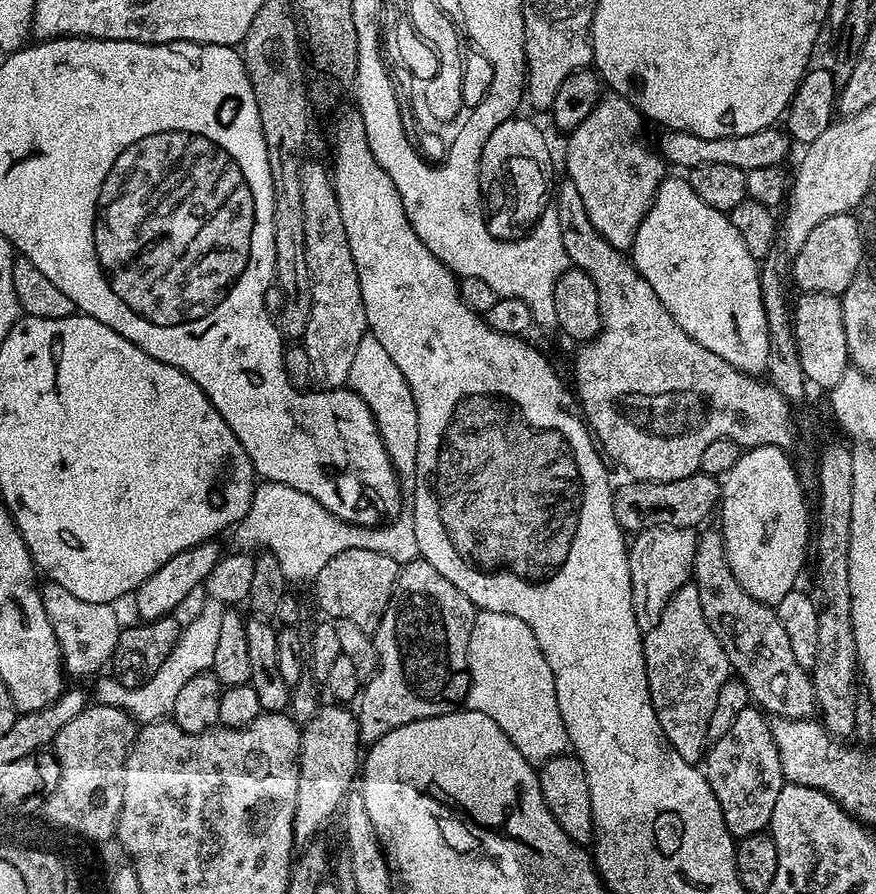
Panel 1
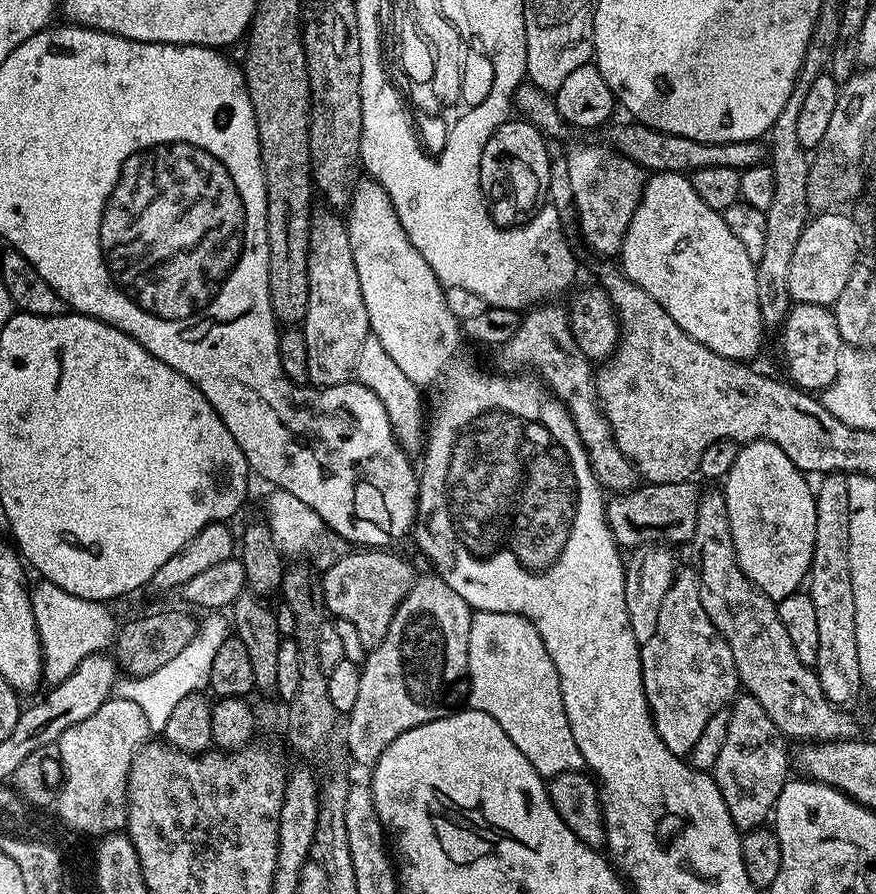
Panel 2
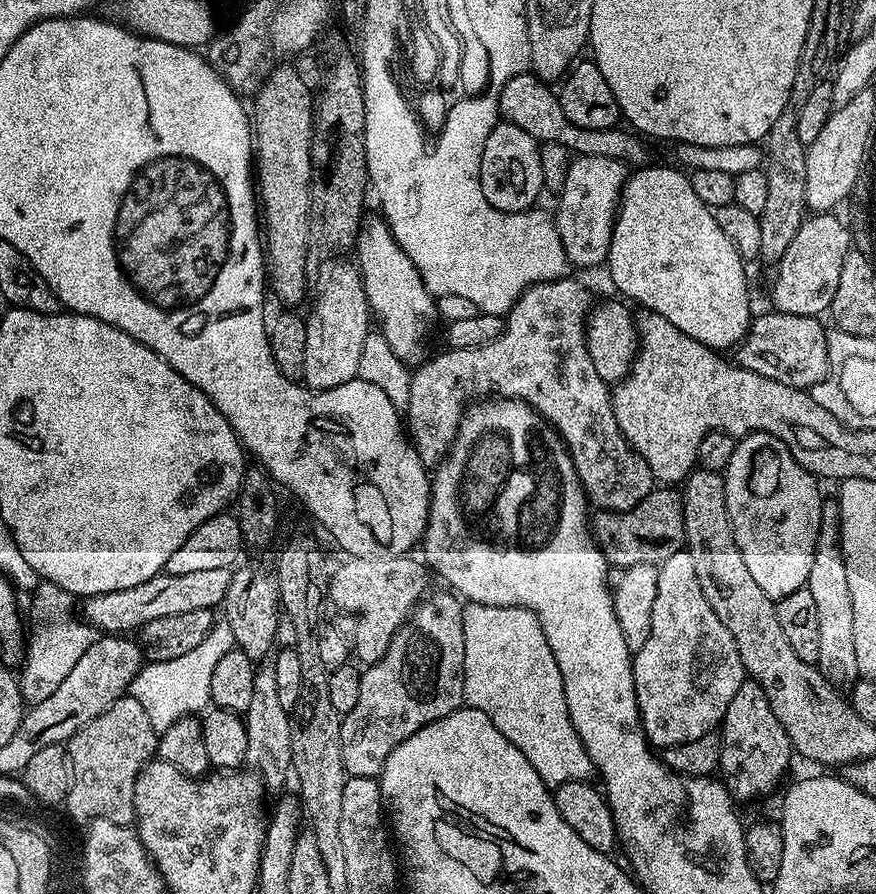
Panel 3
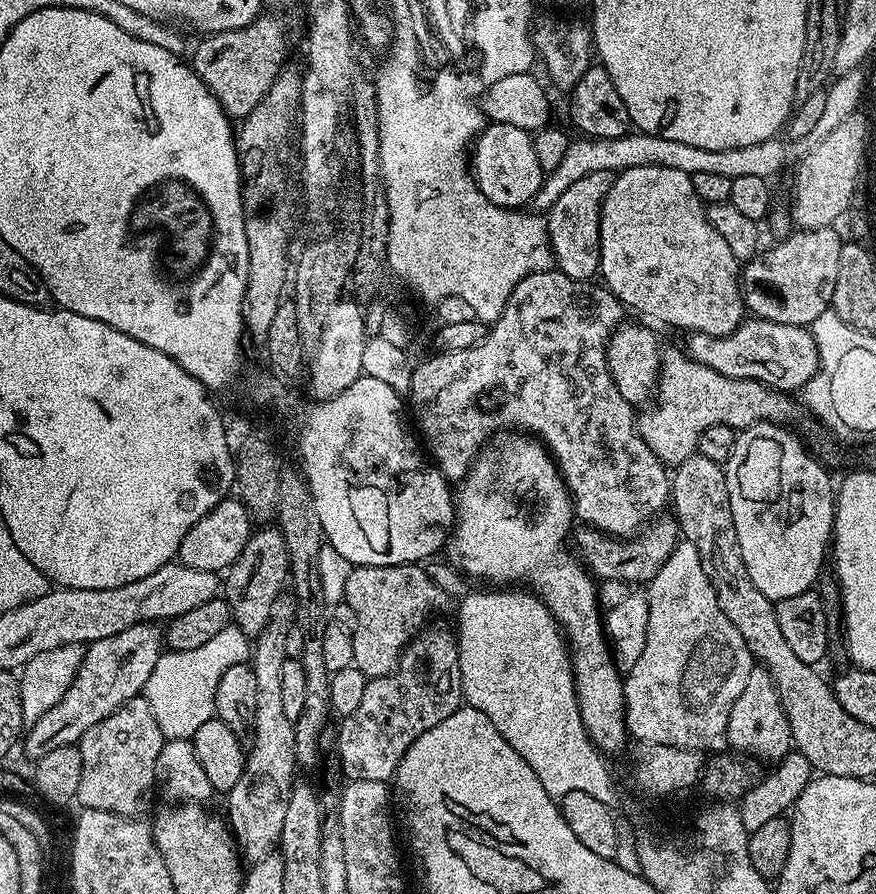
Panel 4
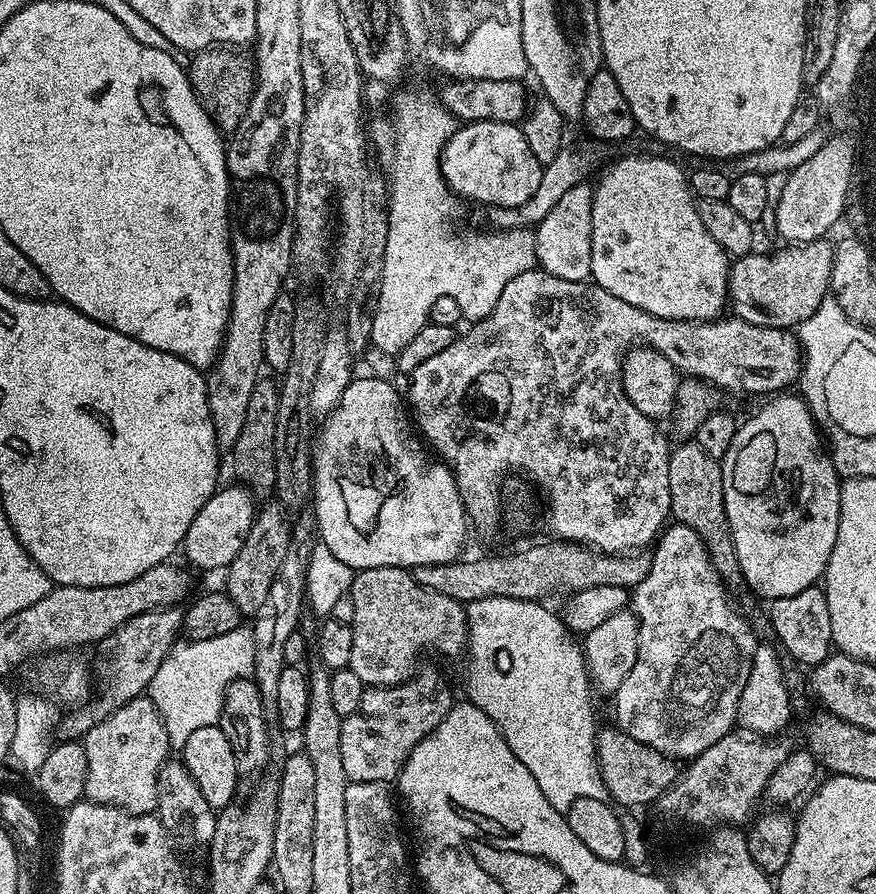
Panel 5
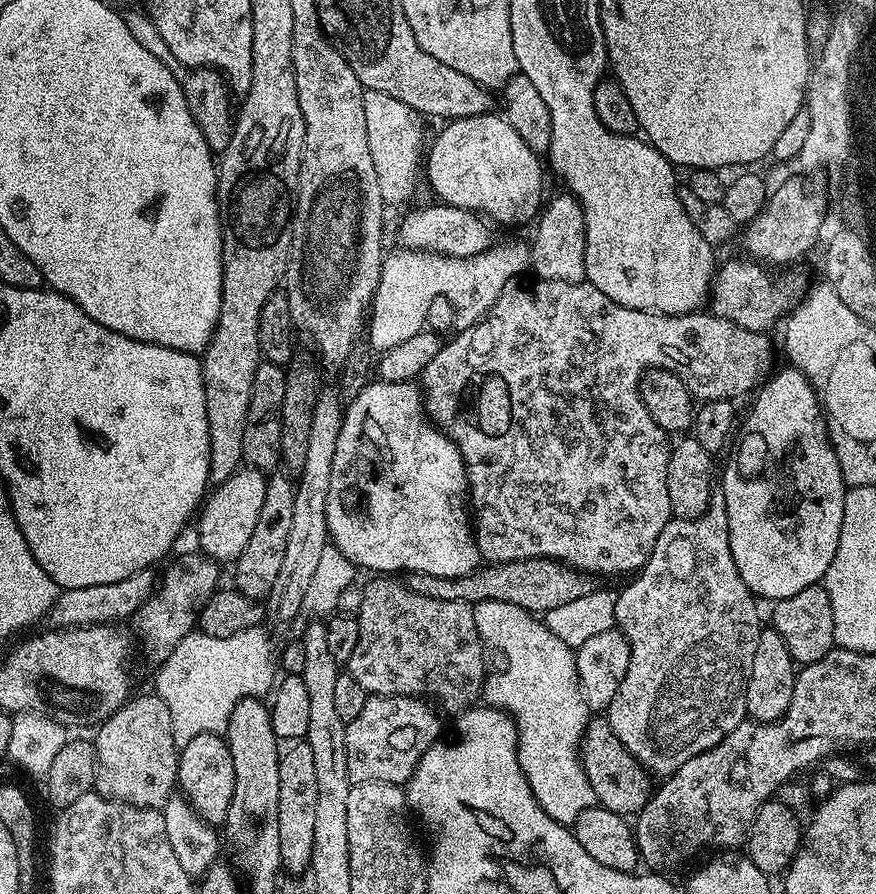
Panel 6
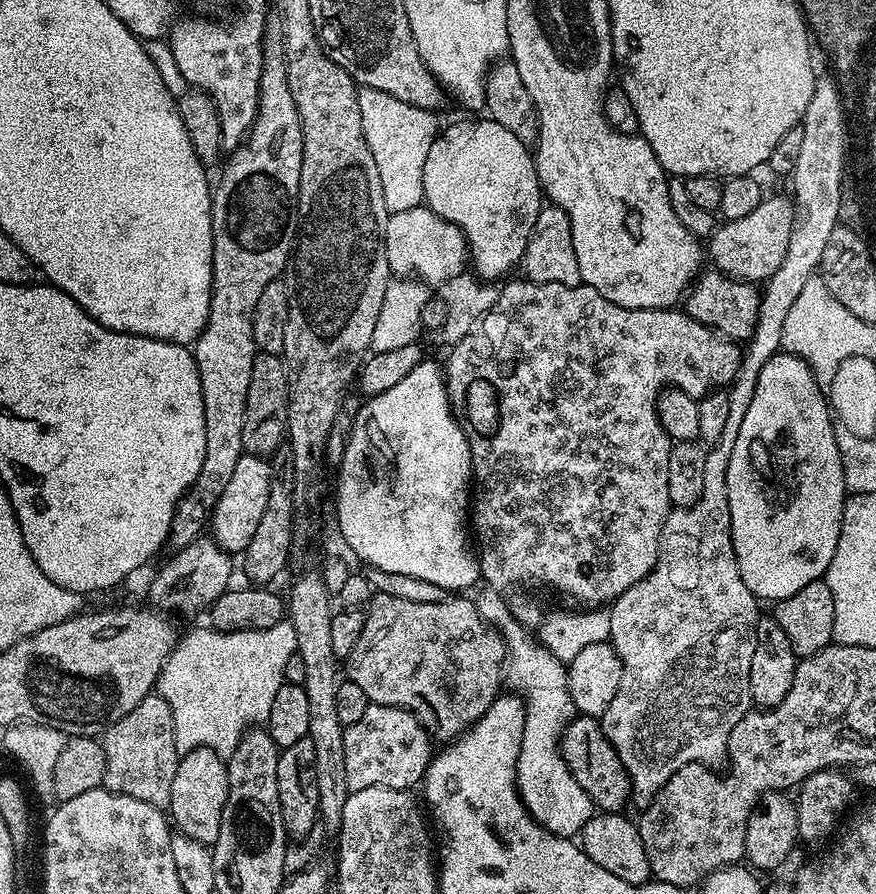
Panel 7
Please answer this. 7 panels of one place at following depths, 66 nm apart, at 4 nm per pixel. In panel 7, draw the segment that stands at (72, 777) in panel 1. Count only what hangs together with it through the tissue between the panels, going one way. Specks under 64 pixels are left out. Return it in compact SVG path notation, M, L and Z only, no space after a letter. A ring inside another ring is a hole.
M150 694L118 722L103 733L102 743L106 754L106 772L103 787L110 792L150 802L150 806L164 810L170 802L170 786L178 770L181 753L176 751L174 718L170 706L159 694Z

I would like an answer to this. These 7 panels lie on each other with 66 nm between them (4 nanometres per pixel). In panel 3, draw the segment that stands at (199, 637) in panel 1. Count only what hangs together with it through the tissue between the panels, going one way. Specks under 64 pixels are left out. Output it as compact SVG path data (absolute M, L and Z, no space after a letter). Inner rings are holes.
M227 626L213 627L210 634L190 654L181 654L179 658L170 658L157 664L148 662L141 667L139 674L132 679L127 695L132 696L146 710L150 718L150 726L154 726L157 734L170 730L176 722L187 716L203 713L210 704L210 678L214 674L214 666L226 654L237 647L234 634Z

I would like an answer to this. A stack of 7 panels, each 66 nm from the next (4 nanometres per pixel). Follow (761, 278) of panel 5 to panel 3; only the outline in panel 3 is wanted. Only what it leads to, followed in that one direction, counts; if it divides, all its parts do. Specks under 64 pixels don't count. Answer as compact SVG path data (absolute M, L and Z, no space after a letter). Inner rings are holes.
M836 214L809 215L798 227L798 234L787 246L780 262L775 265L771 307L777 312L799 316L819 317L827 313L834 302L834 290L838 290L842 264L847 261L853 241L849 225L844 225Z

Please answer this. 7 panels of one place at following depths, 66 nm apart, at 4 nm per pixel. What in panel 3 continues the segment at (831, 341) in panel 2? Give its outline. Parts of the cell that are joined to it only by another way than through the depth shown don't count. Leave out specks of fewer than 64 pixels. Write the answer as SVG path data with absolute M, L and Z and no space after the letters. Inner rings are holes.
M768 310L765 316L757 315L735 349L735 363L754 370L754 374L762 374L762 378L774 378L774 382L782 382L782 386L815 389L828 378L828 332L822 321L815 316L775 310Z

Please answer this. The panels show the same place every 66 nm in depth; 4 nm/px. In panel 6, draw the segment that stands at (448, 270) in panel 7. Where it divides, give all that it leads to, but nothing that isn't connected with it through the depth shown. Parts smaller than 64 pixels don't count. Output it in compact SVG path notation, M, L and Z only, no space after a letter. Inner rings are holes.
M443 202L433 205L412 210L401 220L398 236L405 249L436 252L443 256L472 257L495 243L496 228L487 217Z

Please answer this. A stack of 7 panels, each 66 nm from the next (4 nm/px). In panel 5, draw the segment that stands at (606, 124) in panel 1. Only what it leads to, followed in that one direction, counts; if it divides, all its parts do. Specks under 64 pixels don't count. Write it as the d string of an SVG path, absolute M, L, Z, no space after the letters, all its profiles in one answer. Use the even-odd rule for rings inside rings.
M587 183L566 190L566 195L551 208L550 214L536 225L536 262L543 271L554 274L554 278L566 278L566 282L588 280L590 270L590 238L592 237L592 188Z

